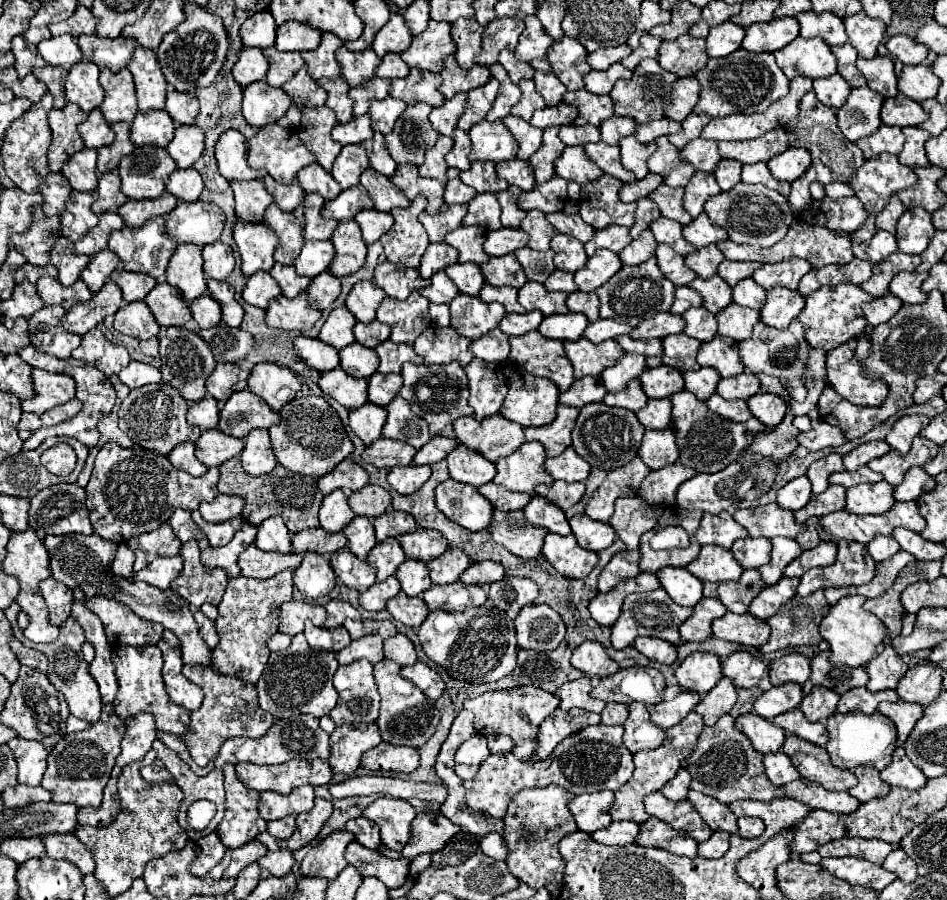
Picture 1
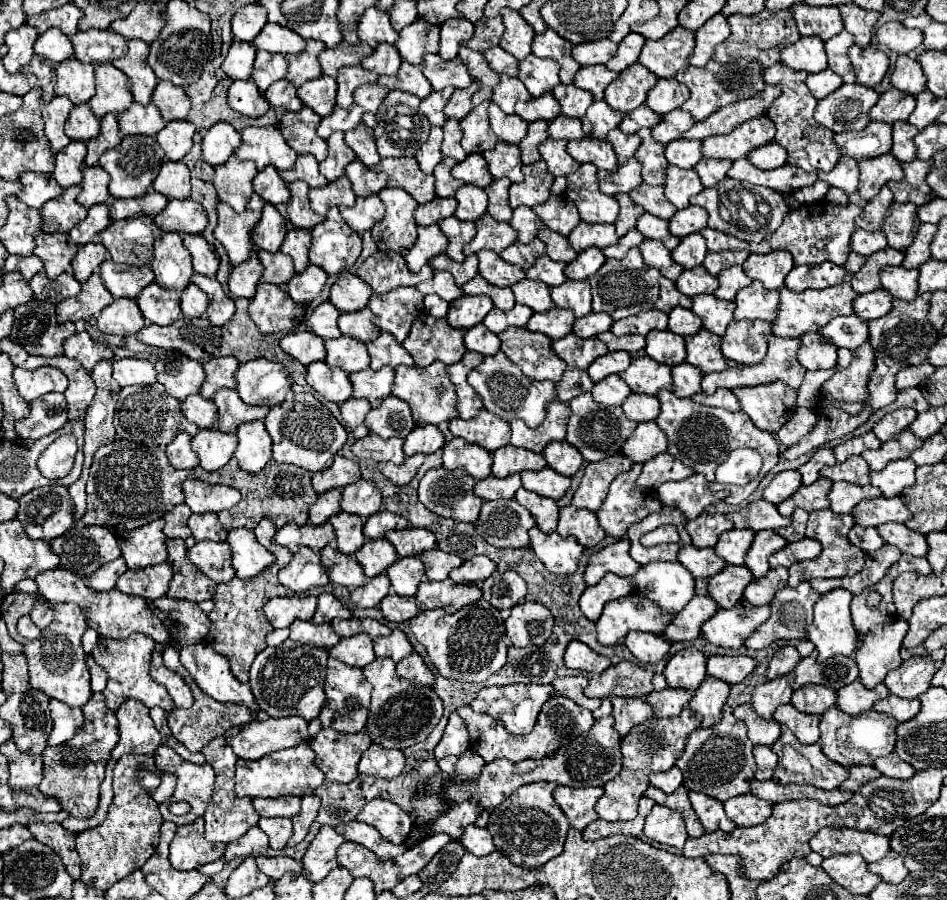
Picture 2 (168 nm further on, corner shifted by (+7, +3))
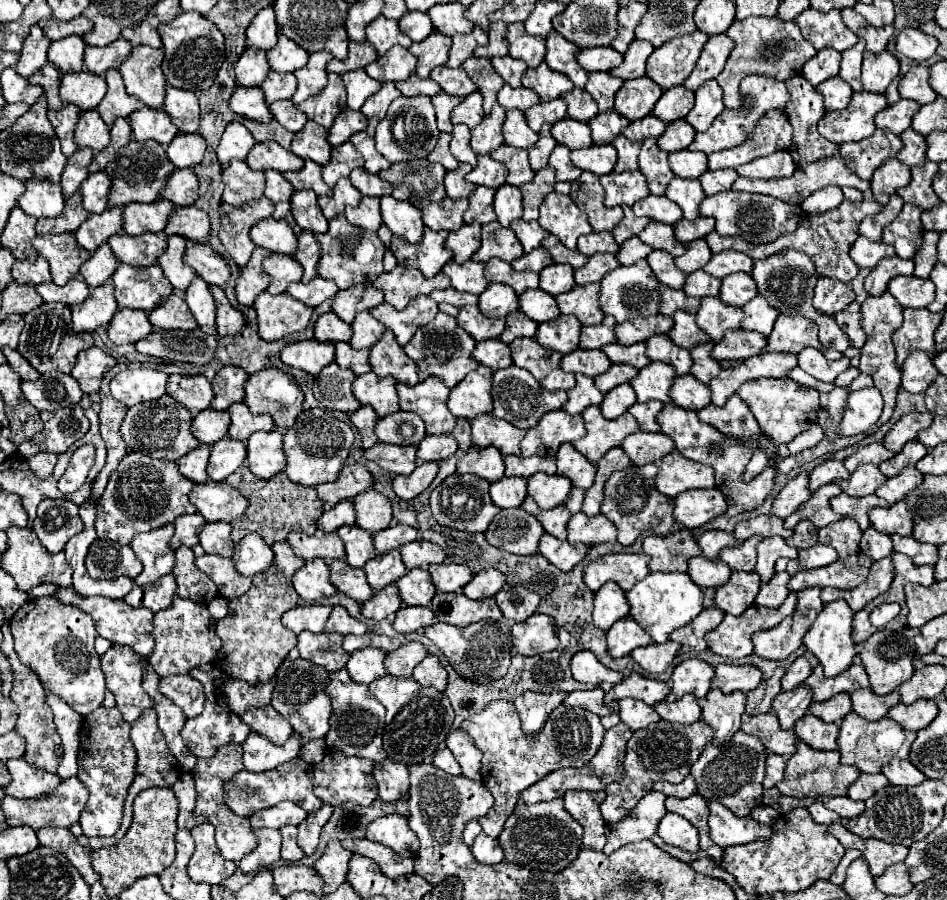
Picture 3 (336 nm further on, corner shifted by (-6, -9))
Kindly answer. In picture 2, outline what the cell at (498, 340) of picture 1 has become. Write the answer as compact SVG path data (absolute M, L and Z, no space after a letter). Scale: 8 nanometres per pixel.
M477 324L475 328L467 330L465 346L473 352L479 352L481 356L491 356L499 352L499 338L497 334L489 332L483 324Z

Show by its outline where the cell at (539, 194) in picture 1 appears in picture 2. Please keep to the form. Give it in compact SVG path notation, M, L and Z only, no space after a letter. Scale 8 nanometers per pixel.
M543 160L535 162L531 166L523 166L523 174L525 174L523 182L511 184L511 188L509 188L511 208L543 204L551 194L553 176L549 174L547 164Z

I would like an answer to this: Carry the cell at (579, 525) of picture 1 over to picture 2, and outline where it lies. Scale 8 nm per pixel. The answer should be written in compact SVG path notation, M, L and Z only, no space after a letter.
M573 506L561 508L557 534L565 536L565 538L575 536L579 540L579 544L583 544L585 548L597 546L605 538L605 532L597 522L595 512L573 508Z

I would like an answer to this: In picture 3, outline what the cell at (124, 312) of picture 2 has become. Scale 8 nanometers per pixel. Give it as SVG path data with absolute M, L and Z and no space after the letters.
M118 310L108 326L108 338L114 344L134 344L152 332L144 310Z

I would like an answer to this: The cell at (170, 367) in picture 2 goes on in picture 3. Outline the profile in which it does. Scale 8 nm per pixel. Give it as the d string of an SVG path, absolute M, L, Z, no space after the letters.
M172 374L166 386L166 392L184 404L192 414L198 414L200 410L206 410L210 402L214 400L214 392L206 376L180 376Z

